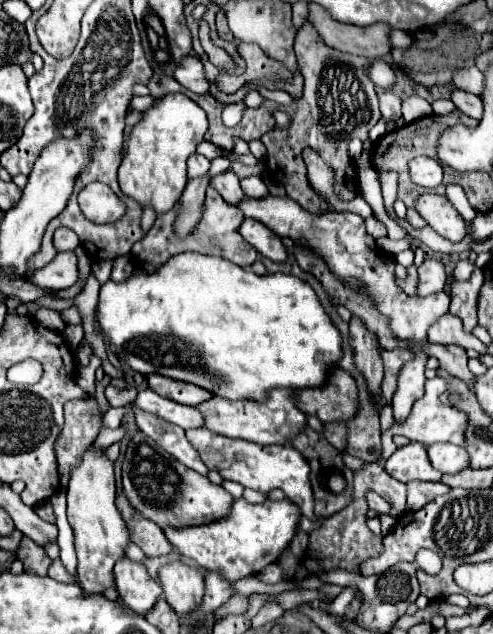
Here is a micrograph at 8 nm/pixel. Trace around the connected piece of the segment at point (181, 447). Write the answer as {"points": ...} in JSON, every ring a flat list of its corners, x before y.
{"points":[[130,404,130,408,136,414,136,424,138,428,148,434,160,448,164,448,168,454,172,454,178,462,182,462,186,468,196,470,202,476,208,476,208,468,206,464,200,460,198,452,190,446,190,442,184,436,184,430,180,426,174,426,166,420,156,418,154,414,142,412,138,408,134,408,134,404]]}

